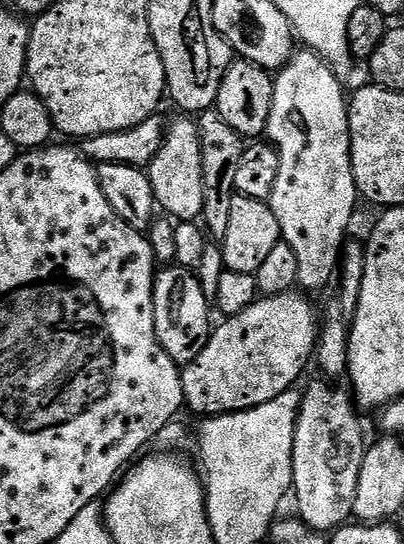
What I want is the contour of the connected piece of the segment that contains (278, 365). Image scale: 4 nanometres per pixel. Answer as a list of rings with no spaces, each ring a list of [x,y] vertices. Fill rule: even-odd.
[[[300,291],[283,293],[282,295],[274,295],[273,297],[261,296],[250,307],[246,307],[246,311],[234,313],[223,318],[224,322],[217,324],[212,330],[212,338],[206,343],[206,347],[202,347],[202,355],[198,355],[198,359],[194,359],[189,365],[183,366],[182,376],[184,379],[184,403],[185,406],[199,415],[215,415],[217,413],[237,413],[238,411],[246,411],[258,407],[262,403],[270,403],[274,399],[278,399],[278,395],[289,392],[293,388],[292,385],[304,373],[308,361],[313,360],[318,344],[318,317],[316,321],[316,309],[304,297],[305,294]]]

